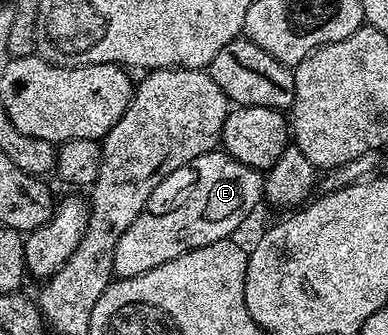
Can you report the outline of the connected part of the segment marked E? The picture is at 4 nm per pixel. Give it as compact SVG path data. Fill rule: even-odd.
M217 148L198 156L194 169L196 179L192 182L193 190L185 202L178 203L165 214L139 214L134 224L122 232L114 248L112 272L116 278L133 278L194 248L231 239L235 235L232 233L251 216L252 209L264 198L265 175L234 161L223 149Z

